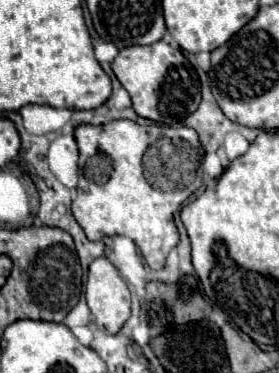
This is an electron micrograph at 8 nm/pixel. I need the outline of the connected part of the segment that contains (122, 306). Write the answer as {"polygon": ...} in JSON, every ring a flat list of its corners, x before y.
{"polygon":[[97,258,89,266,85,296,95,324,109,334,117,334,129,318,131,296,119,270,107,258]]}

